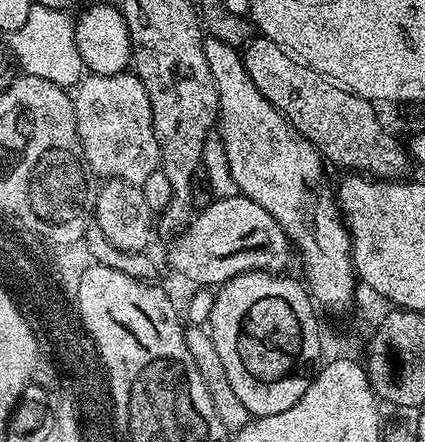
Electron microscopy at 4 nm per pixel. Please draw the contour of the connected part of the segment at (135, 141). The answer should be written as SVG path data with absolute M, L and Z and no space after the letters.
M135 72L88 75L74 93L76 126L88 168L104 179L128 181L143 186L147 177L162 165L156 126L150 111L150 95Z

